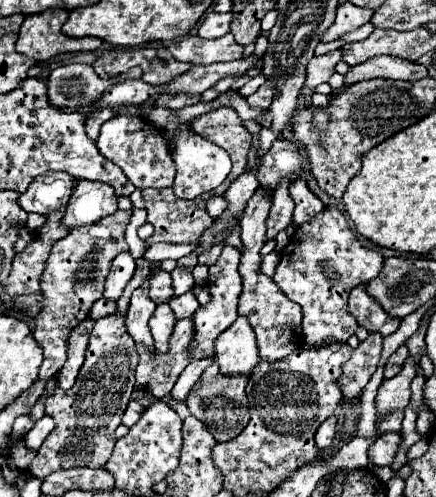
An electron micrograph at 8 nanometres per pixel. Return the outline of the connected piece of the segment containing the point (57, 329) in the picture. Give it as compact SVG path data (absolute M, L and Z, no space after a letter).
M116 210L114 214L102 218L92 226L74 228L64 240L58 240L46 260L46 270L42 274L42 294L44 310L34 318L34 340L44 350L44 364L40 368L40 378L52 378L66 362L66 338L70 330L82 322L92 304L102 298L104 280L112 266L116 254L126 252L128 244L124 240L126 226L132 218L132 210Z

